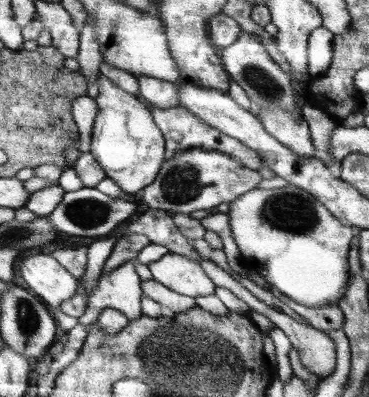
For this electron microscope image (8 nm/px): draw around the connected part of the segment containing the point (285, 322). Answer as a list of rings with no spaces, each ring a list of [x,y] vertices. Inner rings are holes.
[[[203,258],[200,266],[216,286],[223,286],[224,288],[231,290],[238,298],[240,298],[240,300],[243,300],[251,307],[251,311],[256,311],[261,315],[266,316],[266,318],[270,320],[272,326],[276,326],[278,329],[282,330],[282,332],[284,332],[284,334],[286,334],[286,336],[290,339],[291,345],[298,351],[301,365],[305,369],[308,369],[312,372],[312,374],[318,376],[328,376],[334,370],[337,361],[337,352],[334,341],[330,338],[330,336],[320,330],[304,324],[302,320],[292,318],[289,315],[286,315],[283,311],[266,305],[266,303],[260,301],[252,295],[248,289],[236,281],[236,279],[234,279],[229,273],[226,273],[224,269],[218,267],[216,263]]]

